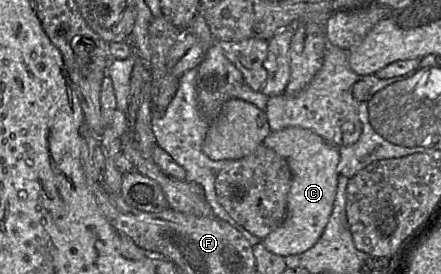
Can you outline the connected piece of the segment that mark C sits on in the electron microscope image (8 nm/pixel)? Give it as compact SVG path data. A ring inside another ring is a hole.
M301 127L271 131L263 145L273 149L288 162L292 184L284 222L261 242L270 252L283 257L303 253L319 240L332 214L339 178L339 151L320 135Z

